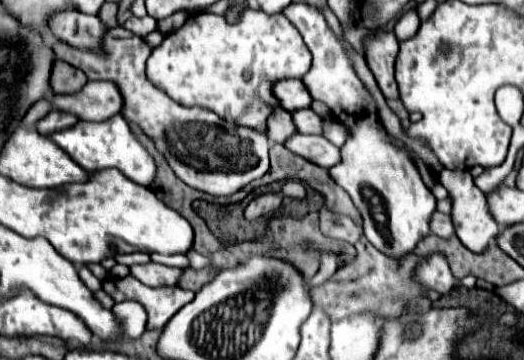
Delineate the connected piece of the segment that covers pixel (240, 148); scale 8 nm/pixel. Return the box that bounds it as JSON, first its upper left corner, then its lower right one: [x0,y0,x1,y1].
[52,27,270,197]

